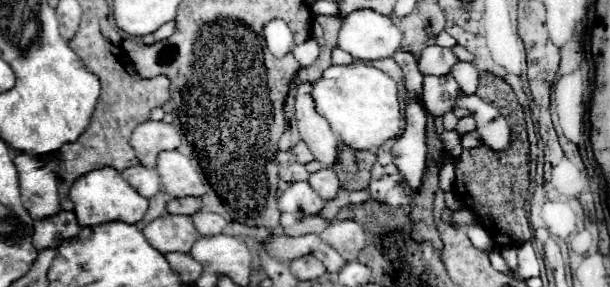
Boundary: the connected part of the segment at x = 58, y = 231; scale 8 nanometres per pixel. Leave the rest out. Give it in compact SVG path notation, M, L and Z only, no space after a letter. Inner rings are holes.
M60 211L54 217L34 223L32 245L36 245L38 251L50 249L50 247L54 249L60 243L60 239L76 237L78 231L80 231L80 225L76 221L76 215L72 211Z

